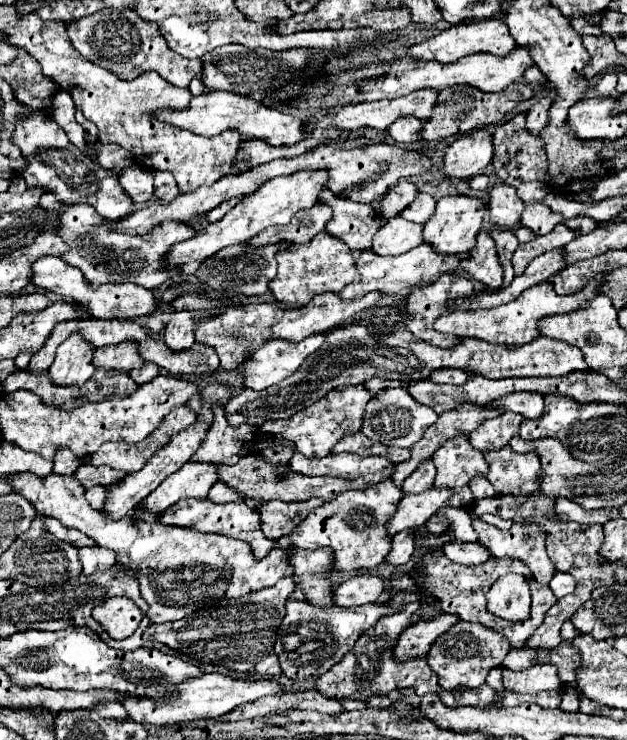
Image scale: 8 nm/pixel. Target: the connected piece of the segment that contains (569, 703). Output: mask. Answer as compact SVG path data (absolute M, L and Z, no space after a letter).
M566 688L564 692L564 700L560 704L560 710L566 710L566 712L578 712L578 690L576 688Z

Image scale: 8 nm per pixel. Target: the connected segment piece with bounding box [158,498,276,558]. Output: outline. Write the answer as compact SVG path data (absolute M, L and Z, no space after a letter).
M182 498L178 500L174 506L170 506L166 512L158 514L158 520L162 524L172 524L172 526L186 526L186 528L194 528L194 530L202 530L202 532L218 532L218 534L226 534L230 538L238 538L244 540L246 544L250 544L252 552L256 558L264 558L272 546L276 546L276 540L268 540L262 530L260 530L260 516L246 504L246 502L232 502L232 504L216 504L206 500L192 500L192 498Z

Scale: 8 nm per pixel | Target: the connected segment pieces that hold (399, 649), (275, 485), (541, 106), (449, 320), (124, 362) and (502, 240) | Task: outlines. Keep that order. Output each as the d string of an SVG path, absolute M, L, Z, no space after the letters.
M440 614L434 620L410 624L400 634L400 638L398 638L396 646L394 646L394 656L398 658L398 662L408 662L410 658L426 656L430 646L432 646L432 642L440 634L450 630L450 626L454 626L456 622L458 622L458 616L454 616L454 614Z
M248 454L244 458L240 458L240 462L234 466L218 466L218 480L226 482L226 486L230 486L232 490L238 490L238 494L242 494L246 500L252 500L252 502L270 502L270 500L304 502L304 500L310 500L312 496L318 496L324 502L330 502L346 490L366 490L366 488L378 484L382 478L390 478L392 472L394 472L394 468L386 468L386 470L382 470L382 474L364 474L362 478L356 478L356 480L344 480L344 478L334 478L334 476L310 478L310 476L290 472L286 480L278 480L278 478L274 478L276 470L270 464L262 462L262 458Z
M546 96L546 98L540 98L540 100L532 106L532 110L526 114L526 130L528 130L530 134L538 136L538 134L542 132L542 128L546 126L550 104L552 104L552 102L550 102L548 96Z
M602 276L596 282L590 282L584 290L570 294L570 296L560 296L554 292L550 282L542 282L532 286L530 290L526 290L520 298L498 306L498 308L490 308L490 310L474 310L474 312L450 312L444 314L442 318L438 318L434 322L434 330L444 332L444 334L454 334L458 338L478 338L490 344L506 344L506 346L522 346L526 342L532 342L534 338L540 336L536 324L538 320L546 318L546 316L554 316L554 314L568 314L572 310L578 310L582 306L586 306L588 300L598 296L598 286L602 284Z
M120 342L102 346L94 352L92 364L96 368L104 370L116 370L116 372L130 372L134 368L140 368L144 364L144 358L138 354L136 342Z
M492 228L488 234L494 238L496 250L500 252L500 264L504 268L504 284L502 284L502 288L506 288L506 286L510 286L510 282L514 278L514 268L512 268L512 262L510 260L512 260L514 250L518 248L518 240L516 240L514 232L510 232L510 230Z

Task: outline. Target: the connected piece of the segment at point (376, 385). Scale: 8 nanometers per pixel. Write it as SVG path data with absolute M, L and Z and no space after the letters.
M370 378L370 380L366 380L364 384L366 384L366 388L368 388L372 394L376 394L378 390L392 388L392 382L390 382L390 380L386 380L386 378Z

